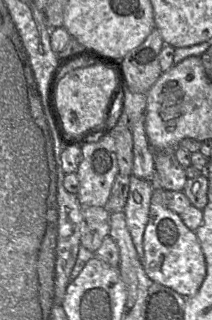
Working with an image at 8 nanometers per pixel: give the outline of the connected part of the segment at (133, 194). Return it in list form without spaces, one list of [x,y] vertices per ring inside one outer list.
[[[130,175],[129,193],[124,208],[124,214],[128,230],[132,237],[132,241],[142,263],[144,258],[144,232],[149,221],[151,198],[153,195],[153,191],[154,185],[151,180],[142,179],[136,177],[135,175]]]

